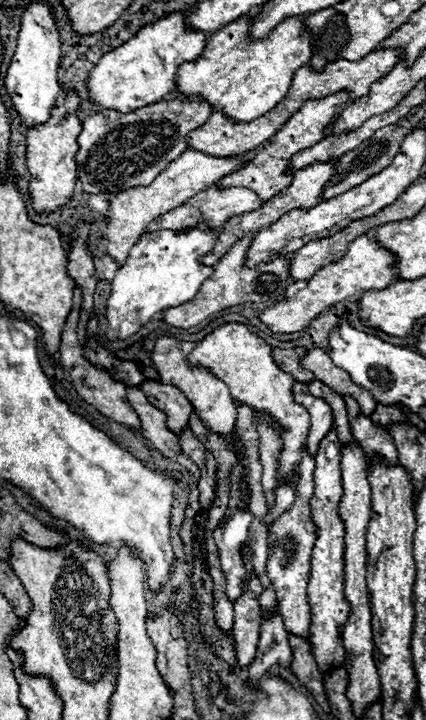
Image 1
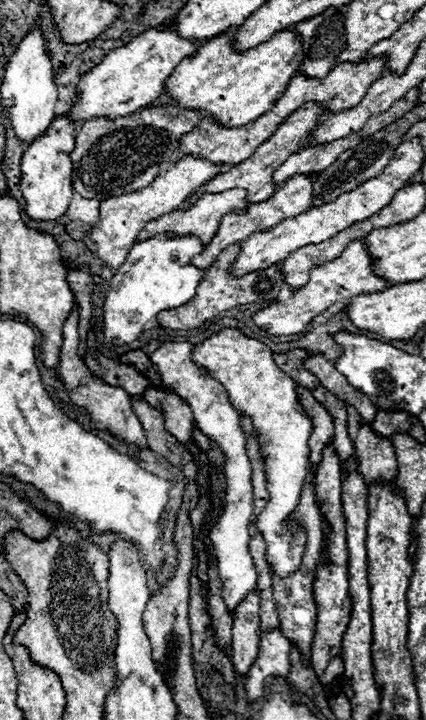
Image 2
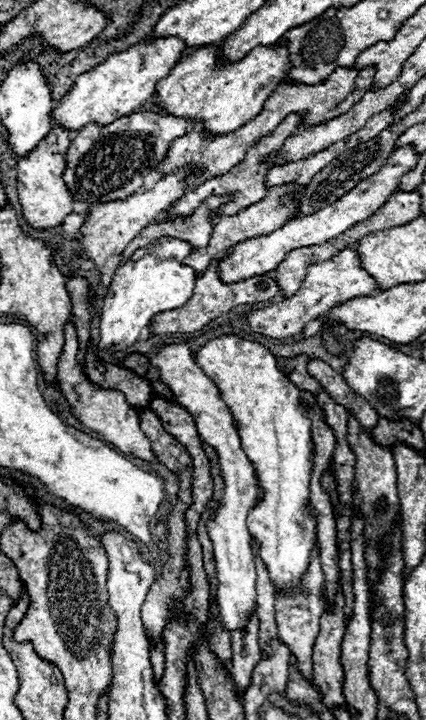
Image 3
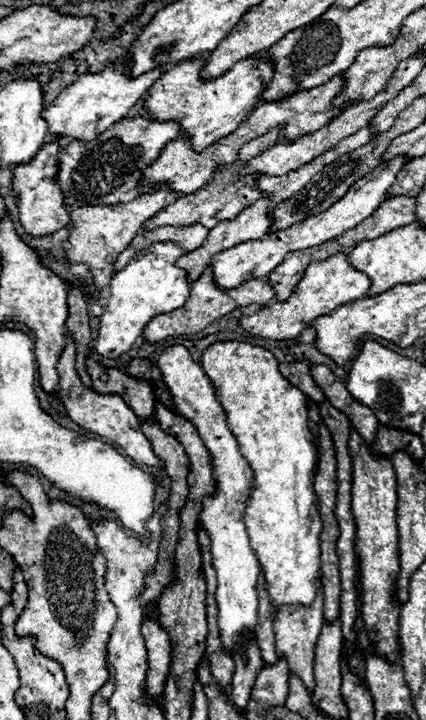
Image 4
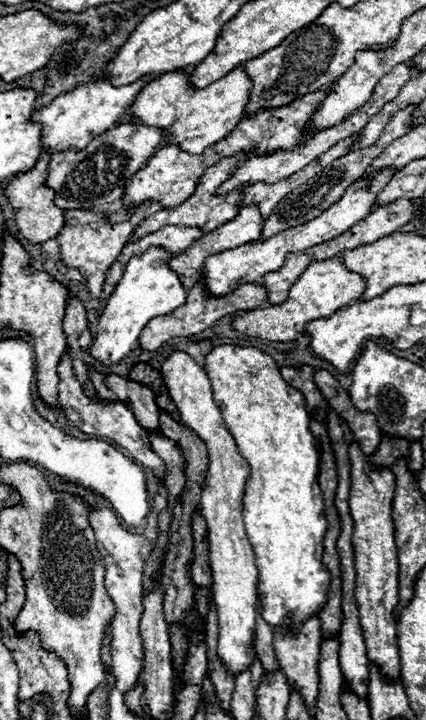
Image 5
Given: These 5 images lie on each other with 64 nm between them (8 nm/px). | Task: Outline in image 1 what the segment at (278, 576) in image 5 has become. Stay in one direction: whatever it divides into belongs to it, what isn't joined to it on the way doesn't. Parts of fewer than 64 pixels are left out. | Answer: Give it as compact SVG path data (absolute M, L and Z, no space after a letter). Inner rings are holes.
M228 322L224 326L218 326L216 330L212 330L204 340L200 340L196 344L196 348L188 354L188 362L198 368L200 366L206 368L216 378L226 382L226 386L230 388L230 394L236 402L248 404L250 408L264 410L264 412L272 414L272 418L278 424L284 426L284 430L286 430L284 454L280 454L278 474L282 478L292 476L294 468L298 466L298 462L302 458L300 448L306 442L306 436L310 430L310 416L302 404L294 402L294 398L292 398L294 378L276 366L276 362L272 358L272 348L260 336L256 336L246 324ZM280 486L276 492L276 506L266 514L266 524L270 524L274 518L278 518L278 514L288 510L292 504L294 504L294 488Z

